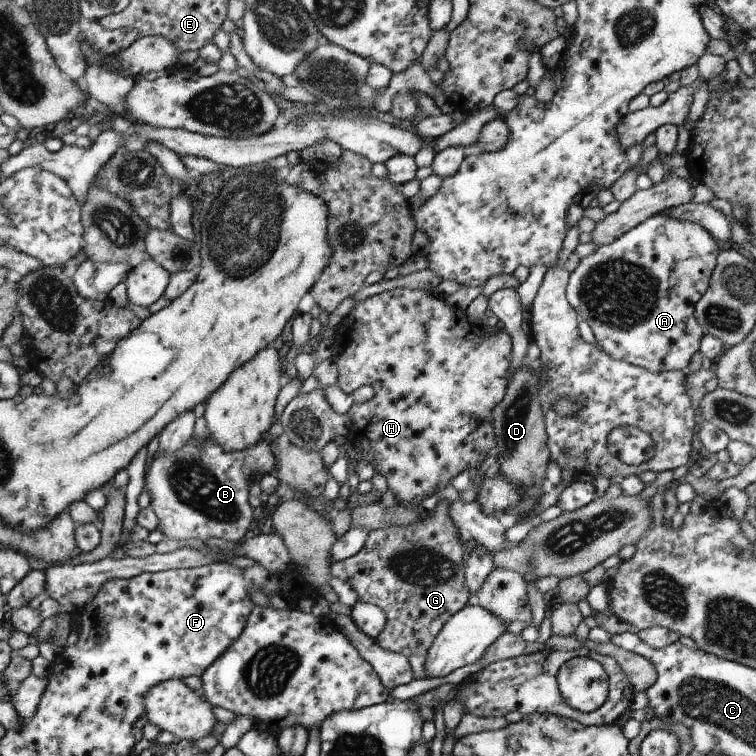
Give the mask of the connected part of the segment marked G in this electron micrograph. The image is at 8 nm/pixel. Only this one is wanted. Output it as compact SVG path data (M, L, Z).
M442 499L433 511L423 513L422 520L408 526L372 529L358 554L330 565L331 576L348 582L356 590L358 601L375 604L385 612L385 627L375 641L384 650L404 654L416 679L427 678L427 654L444 623L461 608L471 604L469 586L465 579L465 544L461 539L463 535L450 516L449 501Z

